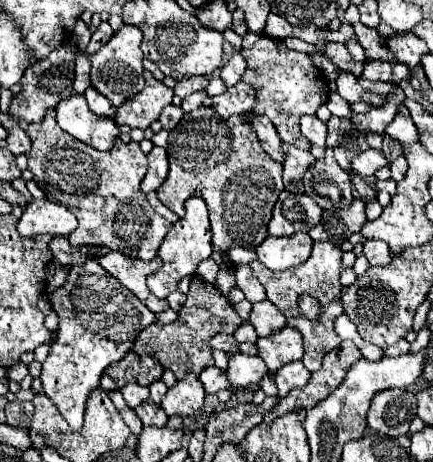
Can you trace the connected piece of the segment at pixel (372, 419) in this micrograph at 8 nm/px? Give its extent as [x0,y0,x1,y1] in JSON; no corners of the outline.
[368,389,416,437]

